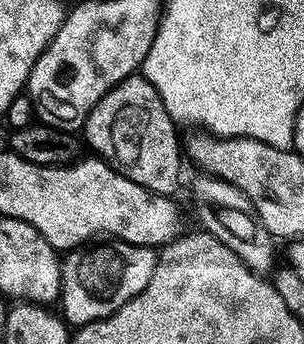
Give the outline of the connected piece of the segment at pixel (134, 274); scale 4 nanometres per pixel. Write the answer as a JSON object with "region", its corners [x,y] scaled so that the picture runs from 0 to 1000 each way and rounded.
{"region":[[[316,695],[220,727],[197,776],[204,834],[191,878],[211,930],[227,948],[260,951],[322,927],[352,927],[388,904],[388,892],[414,892],[414,881],[428,881],[428,869],[441,869],[441,858],[493,823],[516,744],[510,721],[391,695]]]}

